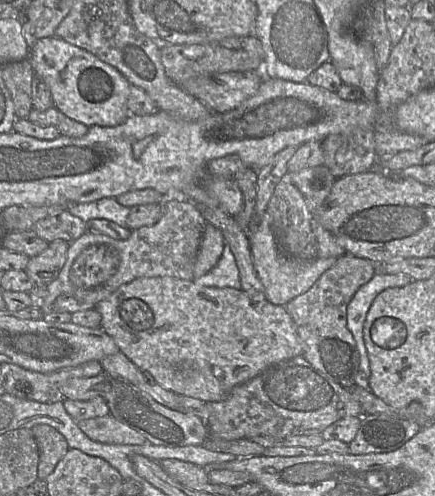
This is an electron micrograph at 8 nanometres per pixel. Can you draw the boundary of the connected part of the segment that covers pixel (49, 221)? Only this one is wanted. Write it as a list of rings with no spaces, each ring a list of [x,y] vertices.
[[[64,210],[58,215],[40,220],[32,230],[48,243],[56,240],[72,243],[86,233],[87,225],[82,219]]]

